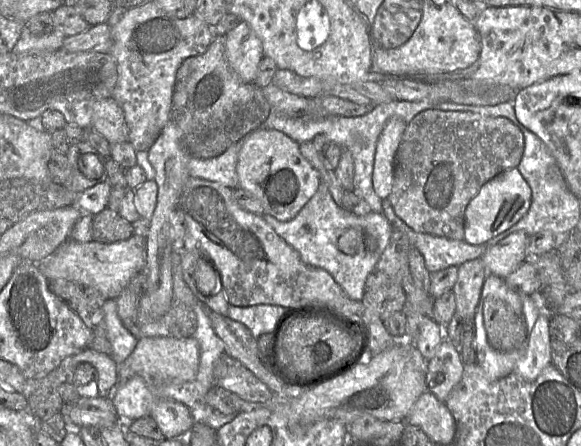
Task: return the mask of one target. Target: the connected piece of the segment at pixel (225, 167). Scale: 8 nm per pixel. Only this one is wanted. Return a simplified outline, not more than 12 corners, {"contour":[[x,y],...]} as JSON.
{"contour":[[243,140],[215,158],[190,157],[190,176],[239,188],[236,167]]}

